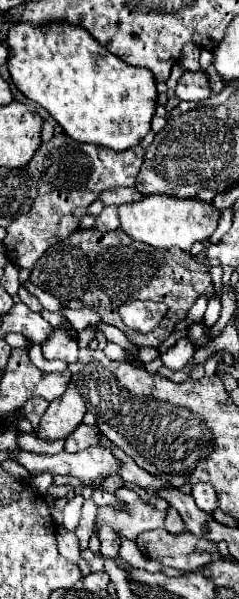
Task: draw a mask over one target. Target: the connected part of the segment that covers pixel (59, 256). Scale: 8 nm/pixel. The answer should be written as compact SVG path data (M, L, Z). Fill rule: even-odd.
M94 228L88 230L76 230L76 234L70 234L68 238L64 238L62 242L50 246L50 250L46 250L46 254L40 256L40 260L36 262L36 266L32 268L30 274L30 282L34 286L38 286L40 290L56 296L64 306L78 310L78 308L88 308L94 310L96 314L100 314L104 324L112 324L116 328L120 328L126 338L136 344L136 346L160 346L174 330L174 324L182 318L188 316L188 310L192 308L192 304L196 302L196 298L200 294L208 294L210 298L214 296L214 286L210 280L210 272L208 272L208 264L206 262L198 262L194 260L188 252L178 250L178 248L152 248L146 246L142 242L136 242L132 238L128 238L128 234L124 234L120 228L114 232L98 232ZM126 300L152 300L152 302L164 302L168 306L166 316L162 318L162 322L158 324L158 330L152 330L148 334L144 334L144 340L138 340L138 332L130 330L124 326L124 322L120 320L118 314L118 306Z

